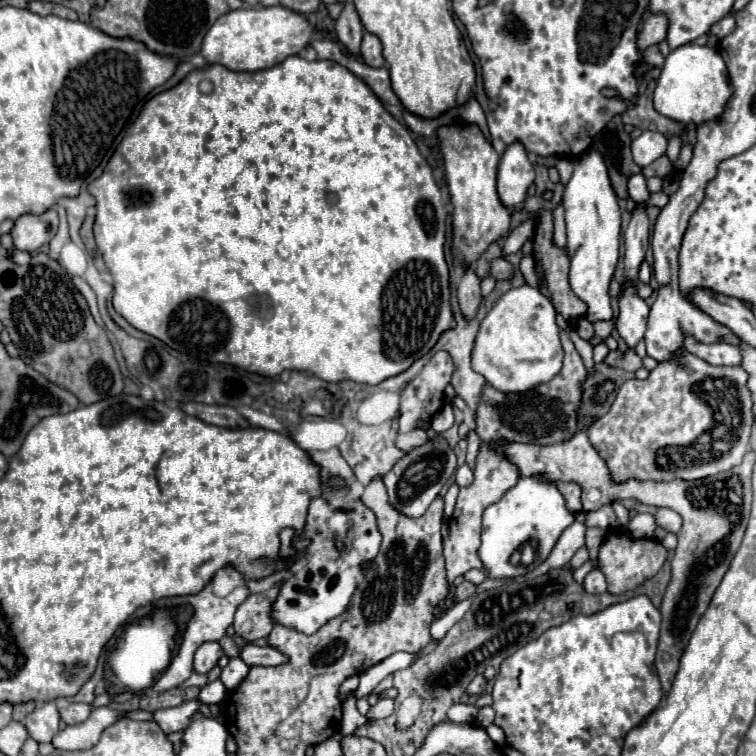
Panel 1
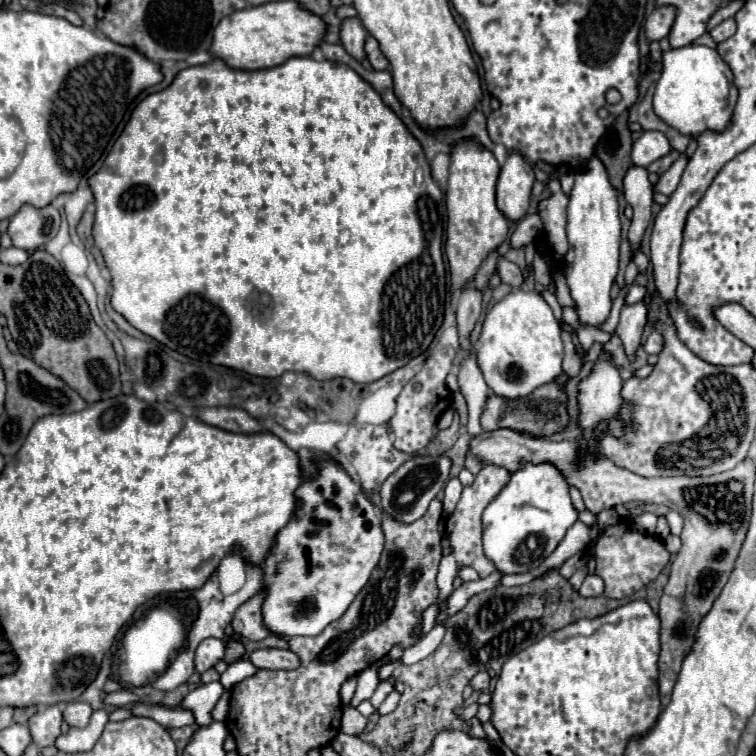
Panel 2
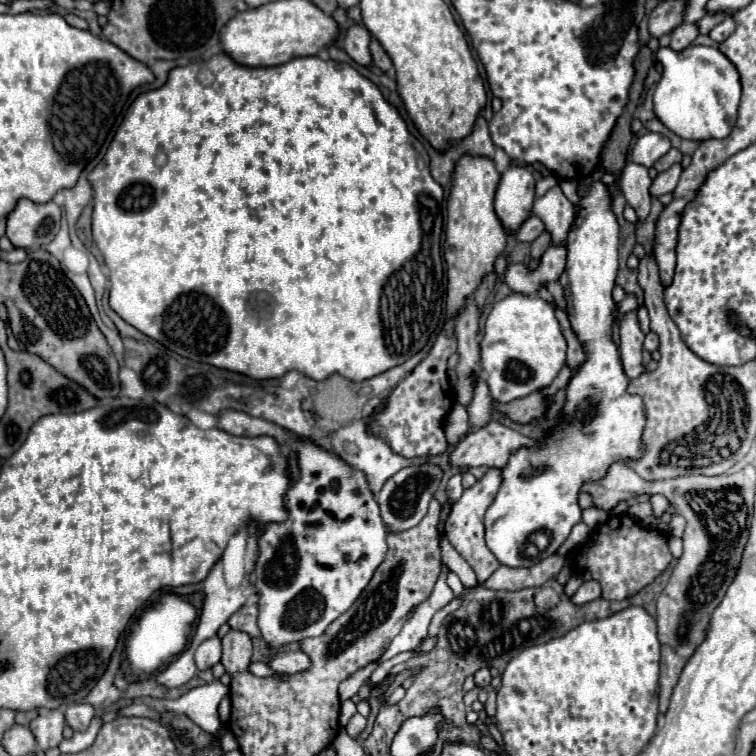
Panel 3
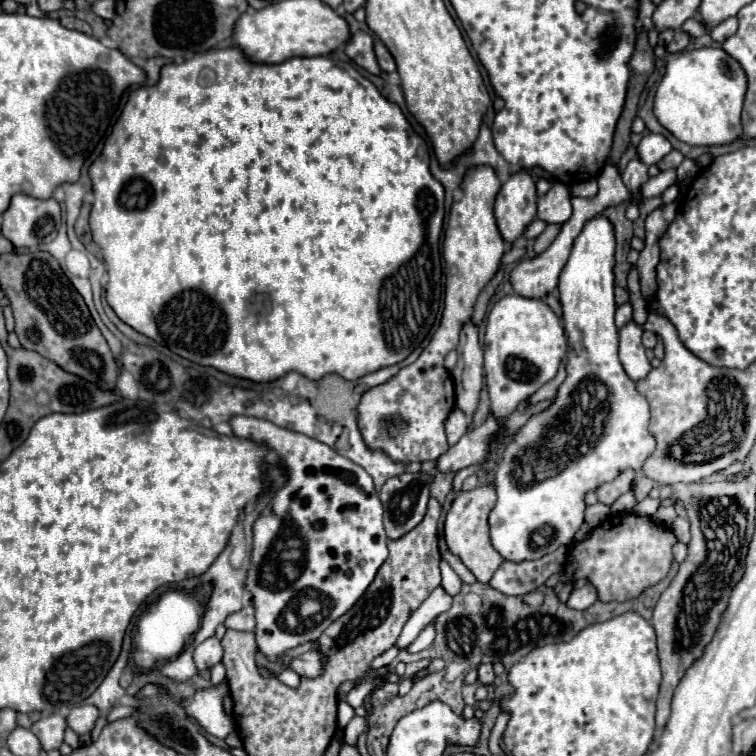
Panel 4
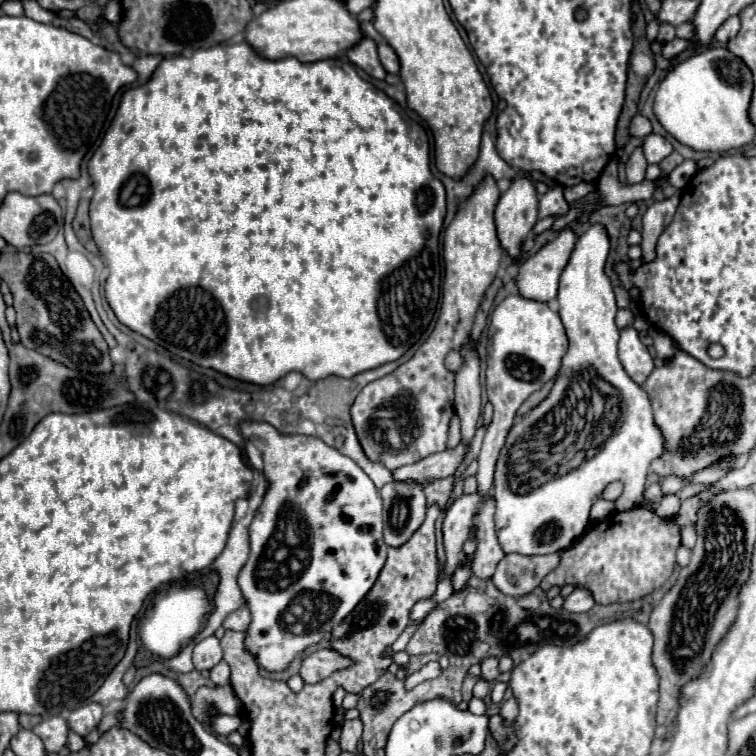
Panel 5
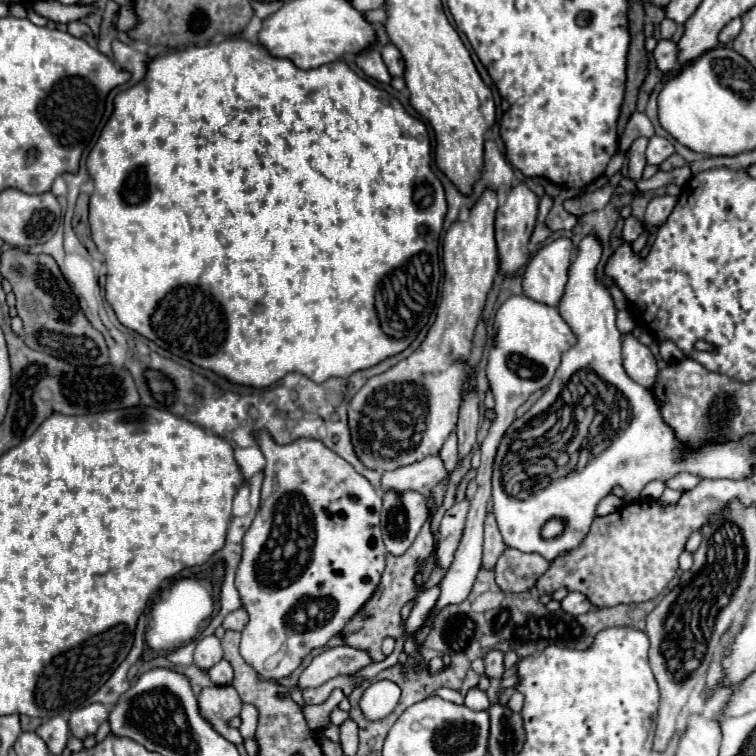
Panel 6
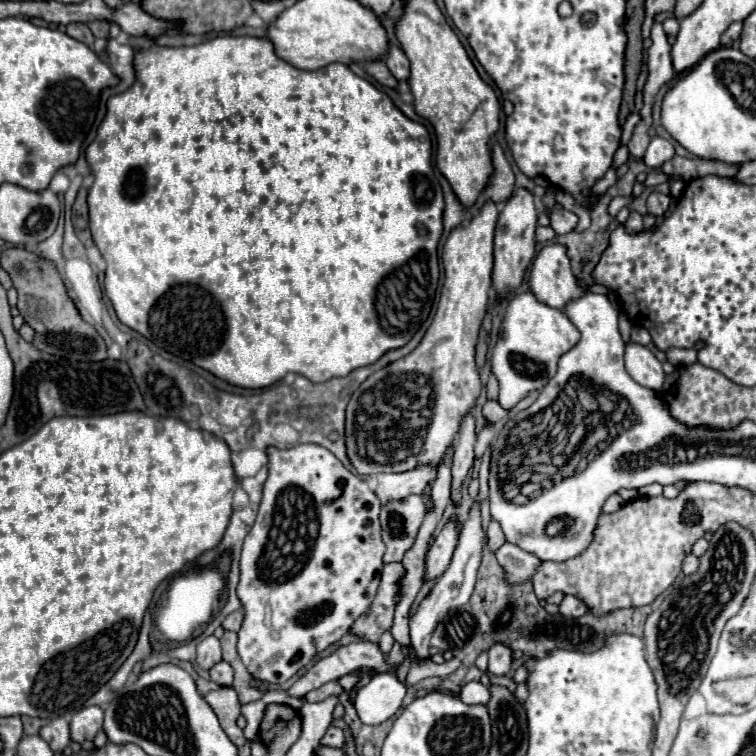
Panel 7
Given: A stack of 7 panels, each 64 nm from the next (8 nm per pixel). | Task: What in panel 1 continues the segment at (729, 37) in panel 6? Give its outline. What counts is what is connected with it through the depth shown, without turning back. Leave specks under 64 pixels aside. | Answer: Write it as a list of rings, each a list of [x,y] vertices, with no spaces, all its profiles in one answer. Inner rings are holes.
[[[724,16],[722,20],[718,20],[712,28],[710,28],[710,34],[714,34],[716,38],[726,38],[726,36],[730,36],[732,32],[734,32],[734,28],[736,28],[736,24],[734,24],[734,16]]]

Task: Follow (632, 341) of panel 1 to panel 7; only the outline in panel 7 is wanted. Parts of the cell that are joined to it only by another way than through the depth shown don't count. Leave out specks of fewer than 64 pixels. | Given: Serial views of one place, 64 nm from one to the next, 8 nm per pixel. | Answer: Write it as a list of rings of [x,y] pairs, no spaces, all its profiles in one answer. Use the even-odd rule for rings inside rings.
[[[630,342],[626,346],[626,356],[624,358],[626,358],[628,374],[640,386],[646,386],[646,388],[652,388],[652,390],[660,390],[664,386],[666,374],[662,370],[662,364],[646,346]]]

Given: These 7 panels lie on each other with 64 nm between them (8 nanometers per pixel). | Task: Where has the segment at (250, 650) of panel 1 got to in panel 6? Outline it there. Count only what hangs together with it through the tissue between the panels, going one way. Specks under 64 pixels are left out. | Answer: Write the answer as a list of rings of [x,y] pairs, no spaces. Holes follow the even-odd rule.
[[[338,646],[322,652],[316,656],[310,666],[304,668],[298,686],[302,690],[306,688],[316,688],[324,682],[328,682],[334,676],[344,676],[344,674],[354,674],[366,664],[372,664],[372,656],[366,650],[358,650],[352,646]]]

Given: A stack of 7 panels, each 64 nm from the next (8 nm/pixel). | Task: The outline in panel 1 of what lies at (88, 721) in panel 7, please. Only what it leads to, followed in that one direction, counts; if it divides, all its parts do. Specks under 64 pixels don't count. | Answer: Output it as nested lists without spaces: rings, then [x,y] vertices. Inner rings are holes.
[[[72,702],[66,710],[60,710],[60,716],[66,724],[82,724],[90,716],[90,712],[92,712],[92,708],[88,704]]]

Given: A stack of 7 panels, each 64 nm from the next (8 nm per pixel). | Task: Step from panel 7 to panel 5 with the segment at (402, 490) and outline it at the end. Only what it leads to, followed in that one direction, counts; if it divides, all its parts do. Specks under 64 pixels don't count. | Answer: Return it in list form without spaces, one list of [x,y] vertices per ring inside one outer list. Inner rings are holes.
[[[458,444],[458,448],[454,448],[454,450],[444,450],[444,452],[426,456],[414,464],[396,468],[392,472],[392,476],[396,482],[412,480],[412,482],[420,484],[422,488],[426,488],[432,480],[442,480],[446,476],[452,476],[456,466],[462,462],[462,456],[466,454],[466,450],[468,450],[466,446]]]

